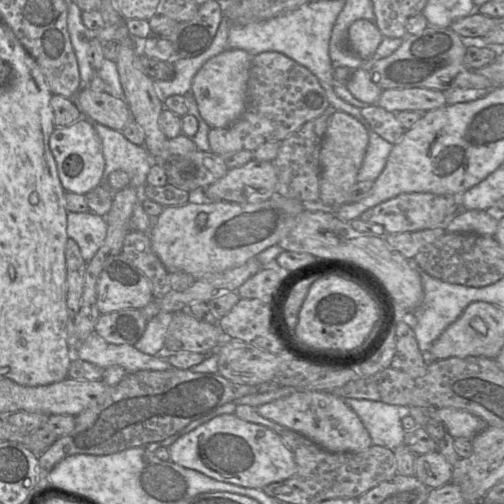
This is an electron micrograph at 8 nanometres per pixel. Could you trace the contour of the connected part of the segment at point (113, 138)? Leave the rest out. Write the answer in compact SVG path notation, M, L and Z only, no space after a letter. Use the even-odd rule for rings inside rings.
M88 119L99 136L105 159L105 170L101 185L105 189L111 189L107 183L108 176L116 170L125 171L129 175L129 186L133 188L147 185L147 175L153 164L153 158L147 149L130 142L121 131Z

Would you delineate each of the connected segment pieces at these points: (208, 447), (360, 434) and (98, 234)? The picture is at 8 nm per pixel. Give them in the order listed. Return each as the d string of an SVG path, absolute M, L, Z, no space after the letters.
M235 413L217 416L169 446L170 460L217 481L263 489L297 471L293 452L272 429L240 419Z
M296 390L289 396L259 406L257 410L264 418L306 436L329 452L362 452L373 445L359 416L344 399L331 392Z
M91 211L68 212L66 230L68 237L78 244L87 266L105 240L107 234L105 217Z

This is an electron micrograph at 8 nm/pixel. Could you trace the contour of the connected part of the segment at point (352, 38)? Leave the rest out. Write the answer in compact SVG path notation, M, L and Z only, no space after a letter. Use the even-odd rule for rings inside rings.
M356 20L348 29L348 49L367 61L372 58L383 38L375 22Z

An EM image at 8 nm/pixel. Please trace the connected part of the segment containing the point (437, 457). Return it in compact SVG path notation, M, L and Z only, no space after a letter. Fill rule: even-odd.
M432 452L417 455L414 476L431 489L436 489L451 482L453 469L454 466L442 454Z

